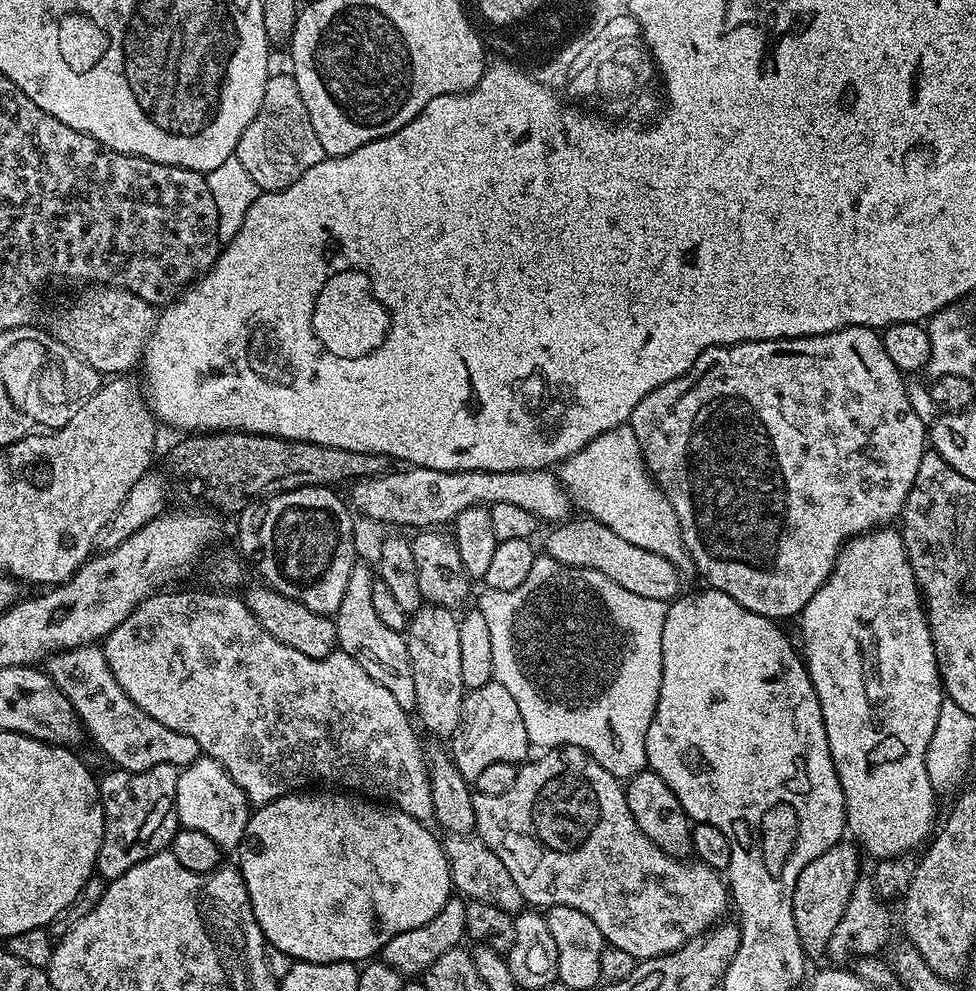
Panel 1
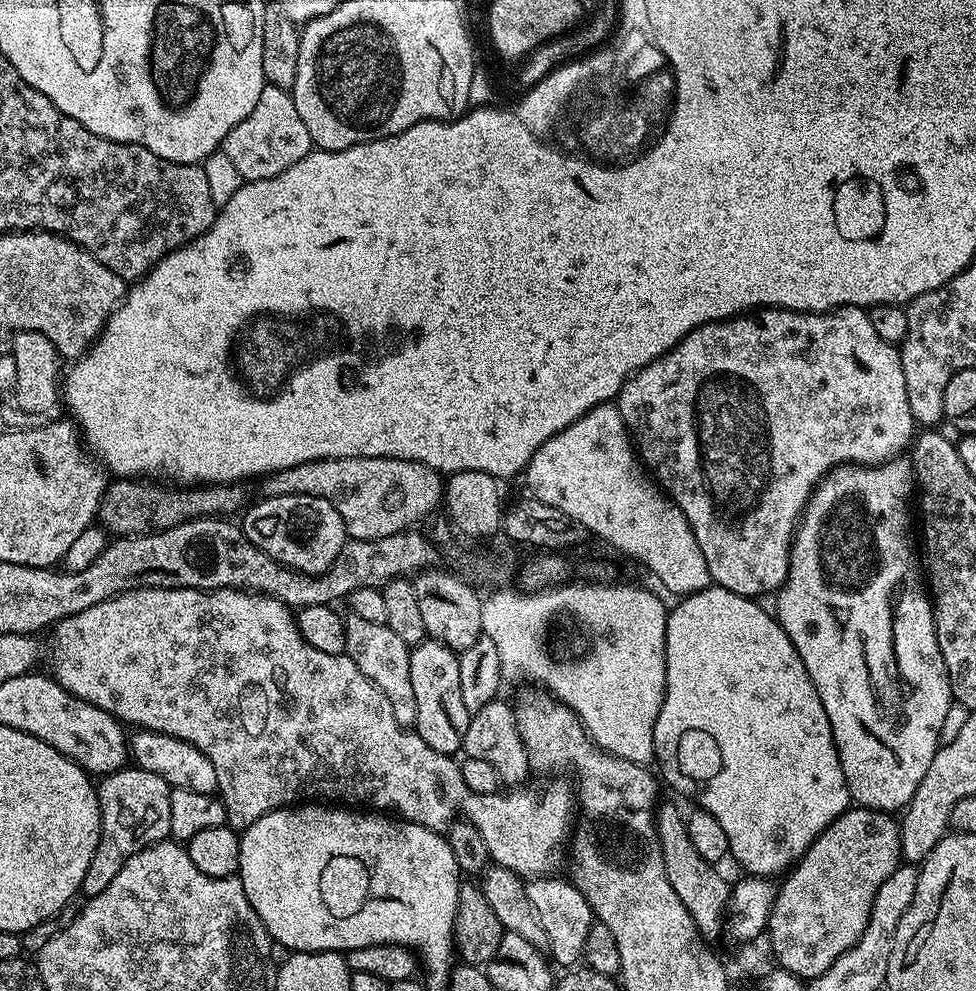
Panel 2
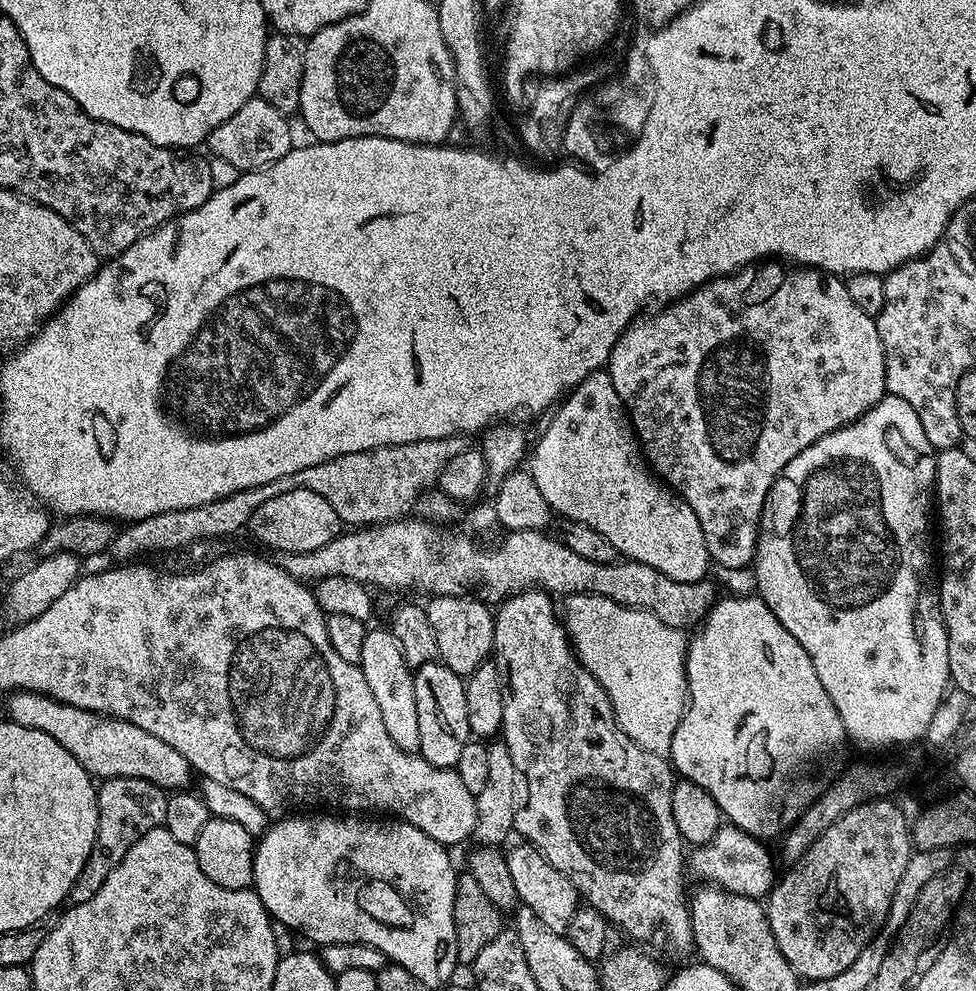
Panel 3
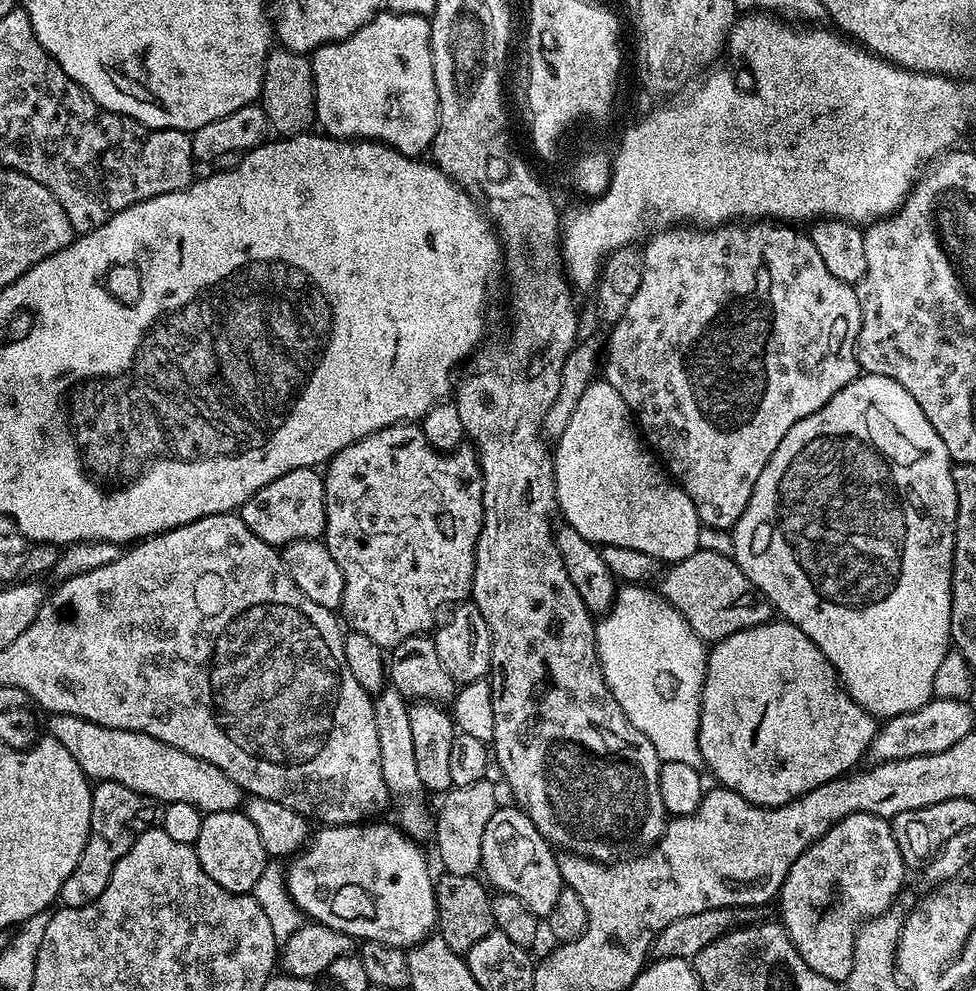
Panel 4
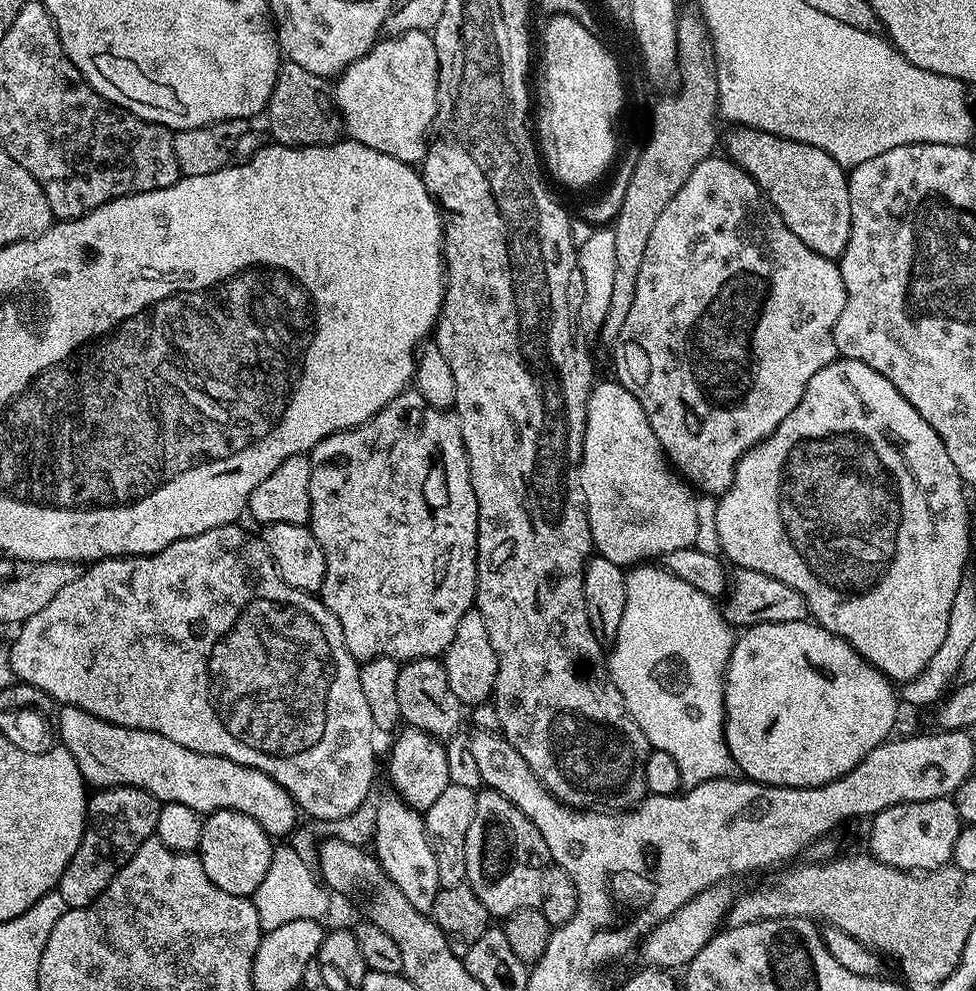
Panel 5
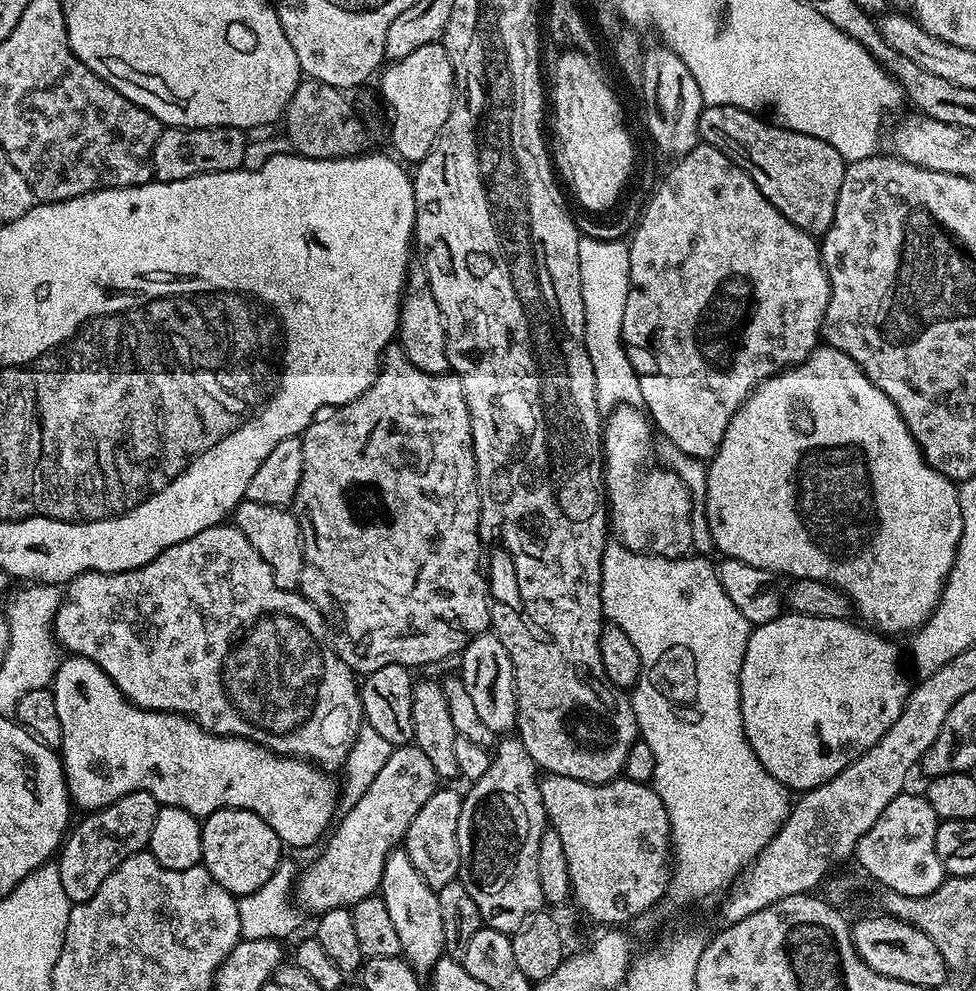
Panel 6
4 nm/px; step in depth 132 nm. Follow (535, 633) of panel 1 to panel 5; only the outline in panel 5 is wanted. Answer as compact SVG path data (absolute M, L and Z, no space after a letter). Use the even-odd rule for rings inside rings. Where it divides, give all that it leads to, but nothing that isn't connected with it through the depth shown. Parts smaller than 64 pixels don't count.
M652 566L633 567L625 578L626 606L622 613L622 622L615 643L610 648L612 656L610 652L606 660L610 679L615 682L617 690L622 694L626 710L634 718L638 730L642 730L642 734L646 734L649 745L655 750L666 750L666 754L670 754L670 758L674 758L674 762L678 764L681 785L685 789L698 786L702 782L731 777L734 772L734 765L724 737L724 674L727 672L730 662L730 654L734 643L734 629L725 620L721 605L713 597L702 594L702 590L696 590L694 586L690 586L690 582L682 582L682 578L678 578L673 572L667 572L663 566L648 567Z

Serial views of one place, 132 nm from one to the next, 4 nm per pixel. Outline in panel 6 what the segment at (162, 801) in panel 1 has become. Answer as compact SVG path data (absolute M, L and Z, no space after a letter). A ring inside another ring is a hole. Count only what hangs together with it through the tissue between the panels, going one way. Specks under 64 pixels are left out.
M131 792L122 798L108 804L105 808L98 808L87 813L88 816L80 825L73 827L67 833L66 839L60 845L58 853L58 874L62 874L62 887L66 889L66 898L70 898L73 904L81 904L90 898L98 890L100 883L118 867L126 858L145 851L150 842L150 834L154 831L154 822L158 818L158 810L161 805L148 792Z

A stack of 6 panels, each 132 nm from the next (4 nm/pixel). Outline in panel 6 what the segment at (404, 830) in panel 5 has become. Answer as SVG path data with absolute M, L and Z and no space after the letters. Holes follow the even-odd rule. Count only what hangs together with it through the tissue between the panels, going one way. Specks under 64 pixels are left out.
M394 850L386 858L386 870L382 870L378 892L386 902L386 911L390 914L394 931L402 941L400 950L404 959L417 974L431 973L432 967L445 955L446 942L446 933L442 931L442 909L438 907L436 897L437 889L431 888L426 878L414 870L414 862L410 862L407 852Z

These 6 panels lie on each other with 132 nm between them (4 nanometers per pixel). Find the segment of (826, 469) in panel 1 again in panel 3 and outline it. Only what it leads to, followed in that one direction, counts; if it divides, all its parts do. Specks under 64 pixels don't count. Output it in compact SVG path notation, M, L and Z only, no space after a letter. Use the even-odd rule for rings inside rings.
M760 262L755 266L741 268L730 276L718 276L661 308L664 309L657 316L648 316L645 320L637 318L624 329L623 334L616 339L612 353L608 355L606 371L614 382L614 390L618 390L618 398L625 406L640 451L651 471L680 495L698 518L711 563L721 564L724 568L744 568L747 564L749 567L756 554L756 534L760 531L764 500L782 469L802 450L806 450L806 446L844 424L851 424L886 395L884 351L875 319L867 316L859 308L858 302L850 298L850 290L841 277L819 269L785 266L780 262Z

